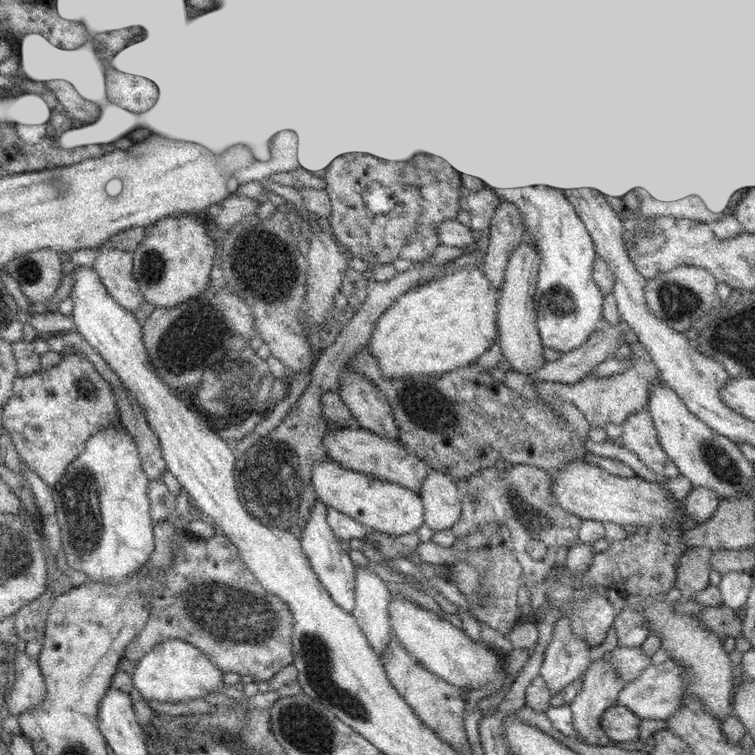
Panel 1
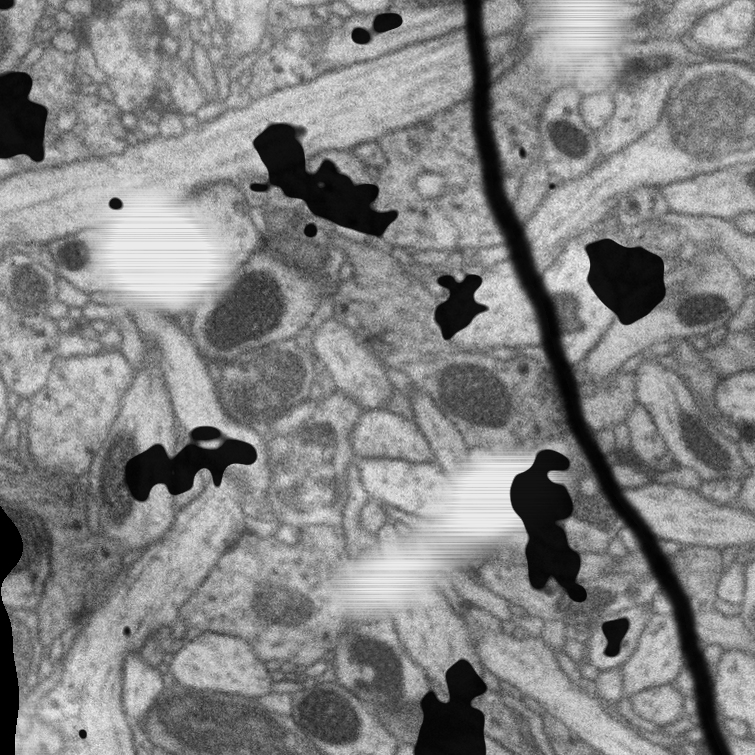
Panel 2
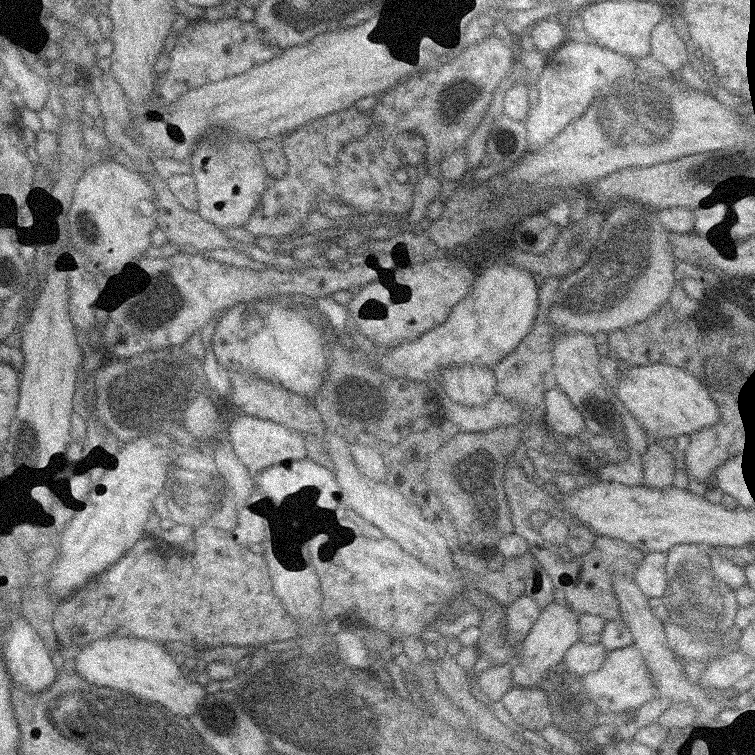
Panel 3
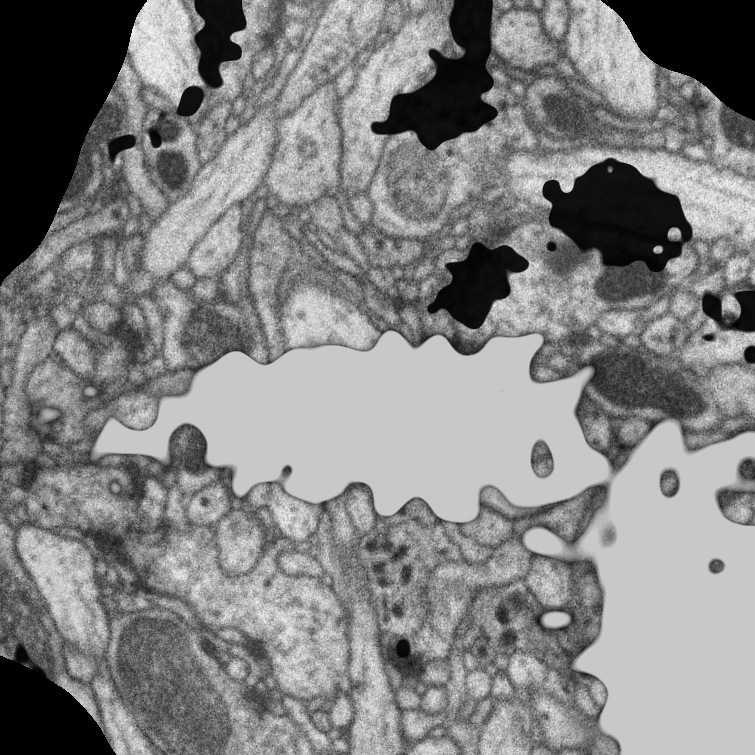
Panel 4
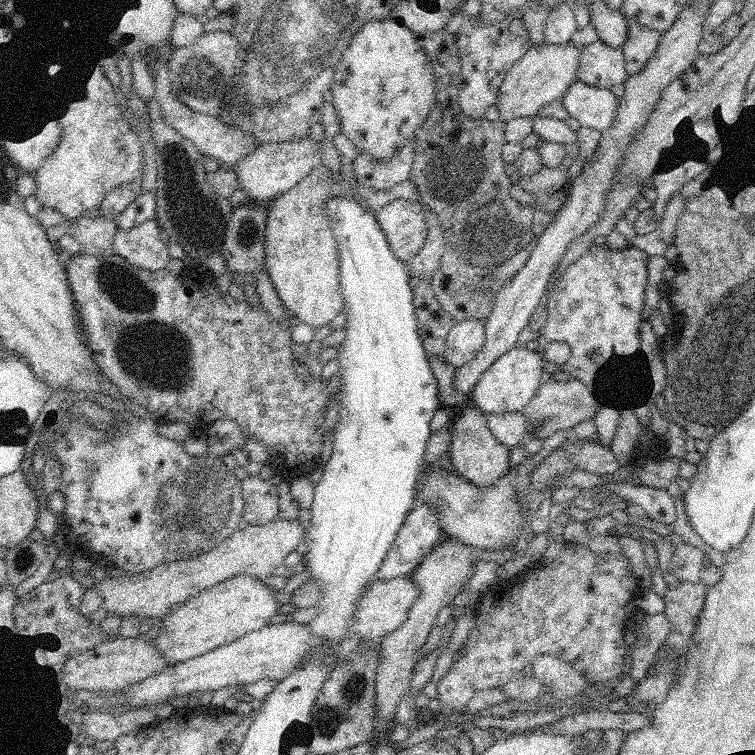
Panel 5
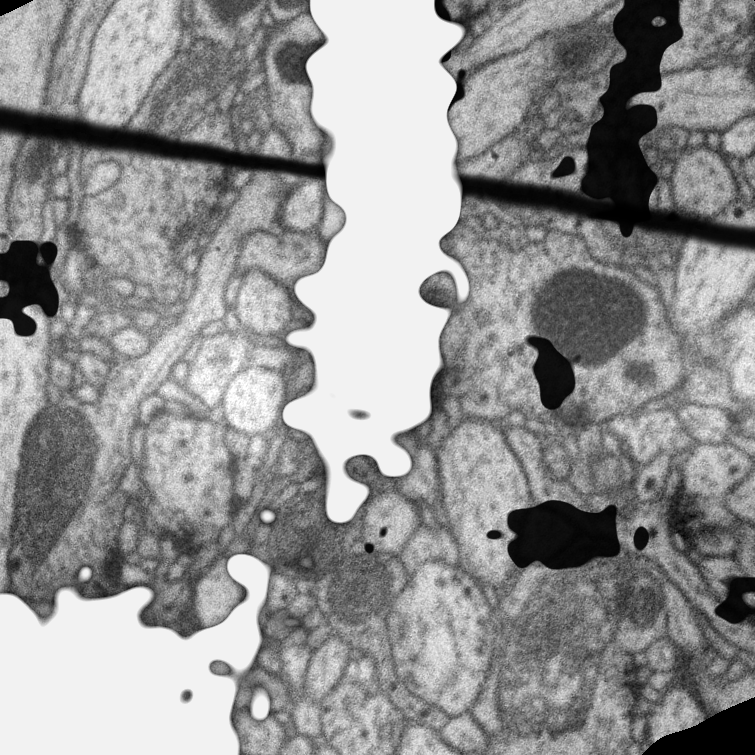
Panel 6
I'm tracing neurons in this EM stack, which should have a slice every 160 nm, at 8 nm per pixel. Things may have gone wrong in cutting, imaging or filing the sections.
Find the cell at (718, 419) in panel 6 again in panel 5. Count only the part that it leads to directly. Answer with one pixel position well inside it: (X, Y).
(100, 231)

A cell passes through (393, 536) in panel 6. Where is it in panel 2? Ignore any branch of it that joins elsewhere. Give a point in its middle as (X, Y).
(721, 114)

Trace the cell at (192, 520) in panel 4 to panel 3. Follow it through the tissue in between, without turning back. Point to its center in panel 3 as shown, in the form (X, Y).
(251, 531)

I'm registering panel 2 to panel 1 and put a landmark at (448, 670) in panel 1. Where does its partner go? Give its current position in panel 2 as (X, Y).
(485, 658)

